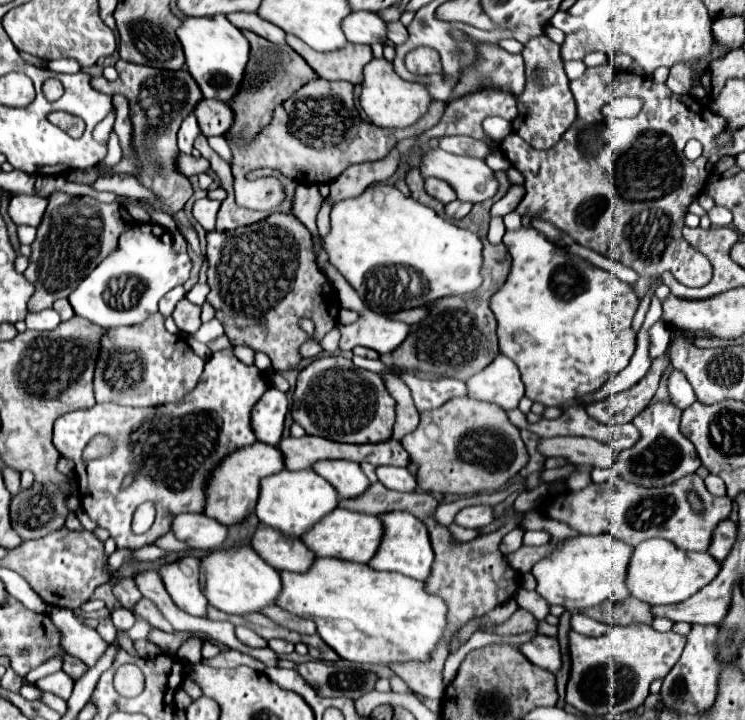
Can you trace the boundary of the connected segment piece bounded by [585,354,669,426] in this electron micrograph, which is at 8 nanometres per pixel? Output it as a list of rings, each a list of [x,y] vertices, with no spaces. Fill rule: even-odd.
[[[665,354],[655,358],[653,368],[645,374],[643,380],[639,380],[633,388],[629,388],[625,392],[613,394],[601,402],[593,402],[593,404],[589,404],[589,408],[585,406],[587,414],[593,420],[599,420],[599,422],[609,424],[609,426],[631,422],[651,402],[653,394],[659,388],[663,366],[667,366],[667,364],[669,364],[669,358]]]

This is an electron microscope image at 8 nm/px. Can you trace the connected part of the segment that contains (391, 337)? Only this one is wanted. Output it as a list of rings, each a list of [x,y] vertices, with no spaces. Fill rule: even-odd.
[[[361,308],[359,320],[347,326],[339,324],[339,332],[339,350],[343,352],[353,350],[355,346],[365,346],[377,350],[379,354],[387,354],[407,338],[409,324],[395,322],[367,308]]]

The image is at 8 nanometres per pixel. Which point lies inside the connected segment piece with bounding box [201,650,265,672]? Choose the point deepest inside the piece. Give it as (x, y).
(228, 658)

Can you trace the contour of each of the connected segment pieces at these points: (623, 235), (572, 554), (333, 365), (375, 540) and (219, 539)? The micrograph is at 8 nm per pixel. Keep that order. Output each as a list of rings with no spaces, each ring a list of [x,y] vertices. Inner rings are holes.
[[[611,64],[587,68],[579,80],[569,84],[569,88],[577,102],[577,120],[553,148],[535,150],[517,134],[509,134],[501,142],[501,152],[505,158],[525,176],[525,196],[515,212],[521,216],[547,220],[555,228],[569,234],[577,244],[601,252],[611,260],[625,264],[627,268],[633,268],[639,274],[639,280],[631,286],[639,300],[643,300],[653,280],[667,270],[685,286],[705,286],[711,280],[711,264],[705,260],[705,256],[701,256],[701,252],[691,248],[691,244],[681,238],[681,228],[693,196],[697,196],[707,184],[709,160],[713,158],[715,164],[727,154],[727,146],[719,146],[715,142],[717,134],[729,126],[727,120],[709,108],[703,108],[691,94],[677,96],[665,84],[653,84],[651,80],[619,72]],[[617,96],[637,96],[643,100],[641,116],[627,120],[627,128],[623,128],[619,134],[607,130],[607,120],[601,114],[603,104]],[[689,138],[697,138],[703,144],[703,154],[697,160],[687,160],[683,156],[683,146]]]
[[[597,534],[597,536],[575,536],[563,538],[557,542],[557,548],[541,558],[531,574],[537,580],[535,592],[545,598],[549,604],[559,604],[569,612],[599,606],[603,602],[621,602],[631,594],[625,588],[627,564],[633,554],[633,548],[615,536]]]
[[[323,356],[313,360],[307,368],[303,368],[297,376],[297,386],[293,392],[293,420],[305,428],[307,434],[323,436],[335,442],[349,442],[349,444],[377,444],[385,442],[393,434],[395,424],[395,400],[389,396],[385,382],[379,374],[369,370],[357,368],[351,360],[343,356]]]
[[[335,508],[333,512],[329,512],[329,516],[325,516],[325,520],[321,520],[321,524],[317,524],[317,528],[313,528],[313,532],[305,532],[301,540],[307,548],[313,548],[315,556],[331,556],[339,560],[365,564],[375,556],[381,544],[381,536],[383,536],[383,524],[379,522],[377,516]]]
[[[181,514],[173,518],[171,532],[177,540],[197,550],[217,550],[227,538],[227,526],[205,514]]]

